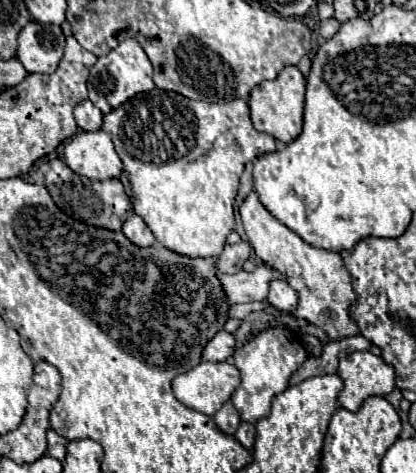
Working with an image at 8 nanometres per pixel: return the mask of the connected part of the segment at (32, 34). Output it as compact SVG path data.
M29 21L19 33L17 59L29 73L55 73L65 47L65 35L59 25Z

